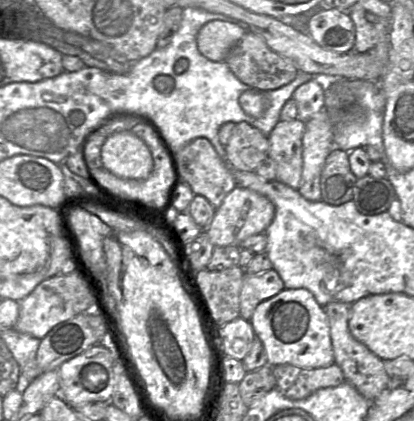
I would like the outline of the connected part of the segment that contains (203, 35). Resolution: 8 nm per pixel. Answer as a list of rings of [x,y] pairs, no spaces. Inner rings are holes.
[[[221,20],[209,21],[197,34],[198,50],[213,62],[225,61],[229,51],[246,32],[246,27],[234,23]]]

